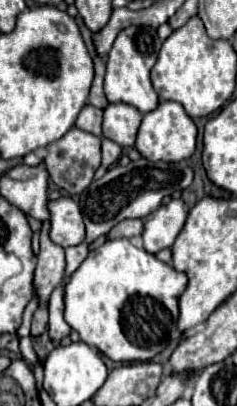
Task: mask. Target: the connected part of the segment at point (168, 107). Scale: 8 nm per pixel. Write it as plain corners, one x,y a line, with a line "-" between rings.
160,101
160,105
142,117
142,125
138,129
138,137
134,147
138,153
148,161
182,161
188,159
196,149
196,135
198,129
194,121
186,115
184,107
174,101

